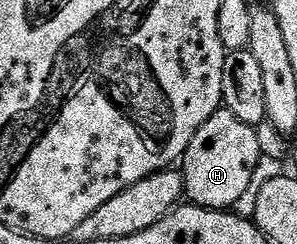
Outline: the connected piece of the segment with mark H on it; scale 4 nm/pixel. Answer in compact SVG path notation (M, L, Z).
M226 109L215 111L213 117L209 117L201 129L197 129L193 141L189 141L189 149L183 154L181 174L186 198L194 206L207 207L211 211L234 208L234 203L241 202L246 197L247 190L248 195L252 190L259 163L261 164L258 130L245 125L245 121L233 117L233 113Z

